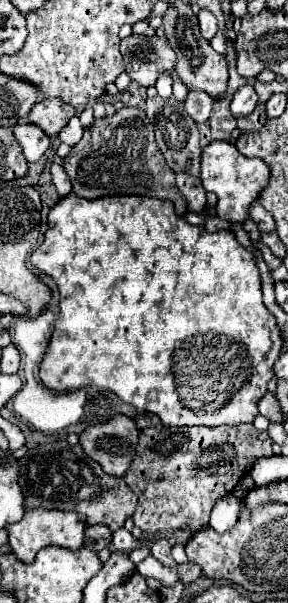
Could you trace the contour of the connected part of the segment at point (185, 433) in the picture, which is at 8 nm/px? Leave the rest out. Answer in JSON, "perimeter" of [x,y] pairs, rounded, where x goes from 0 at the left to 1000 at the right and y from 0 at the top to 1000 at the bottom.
{"perimeter":[[[486,683],[472,690],[472,706],[486,716],[479,756],[465,756],[451,779],[431,786],[431,796],[451,806],[451,813],[479,823],[479,842],[458,862],[507,886],[611,882],[611,879],[660,879],[674,886],[688,879],[708,879],[722,872],[722,859],[743,836],[819,809],[847,783],[861,786],[903,756],[944,753],[944,726],[931,723],[931,716],[903,720],[875,703],[750,706],[750,710],[569,706],[542,687]]]}

